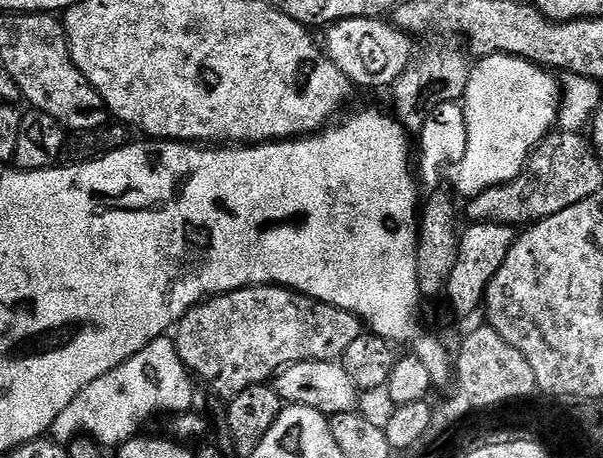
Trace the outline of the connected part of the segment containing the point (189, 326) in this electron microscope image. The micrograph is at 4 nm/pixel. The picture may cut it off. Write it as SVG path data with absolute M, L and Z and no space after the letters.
M245 287L244 289L236 289L232 293L213 295L210 299L203 299L202 302L191 307L190 312L183 319L178 320L172 338L176 349L180 353L180 361L184 361L184 365L190 371L191 376L197 377L199 380L202 378L223 401L229 401L236 398L240 393L244 393L244 389L252 389L253 387L269 384L278 372L283 371L285 367L290 367L294 363L341 360L343 353L348 349L348 345L352 345L352 341L356 341L356 337L360 337L363 333L364 324L362 320L351 311L334 307L331 303L322 303L319 299L311 299L310 296L302 294L301 291L296 291L289 287Z

